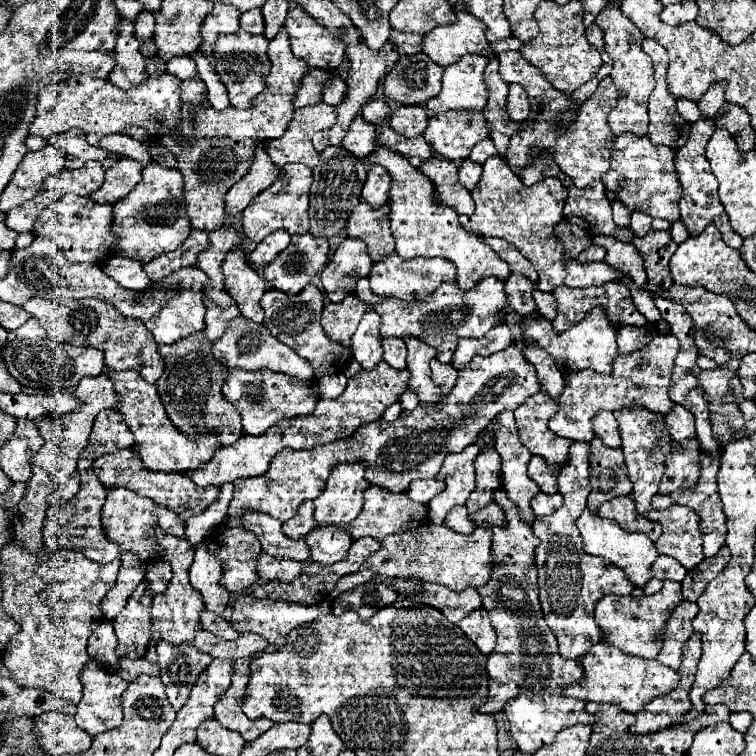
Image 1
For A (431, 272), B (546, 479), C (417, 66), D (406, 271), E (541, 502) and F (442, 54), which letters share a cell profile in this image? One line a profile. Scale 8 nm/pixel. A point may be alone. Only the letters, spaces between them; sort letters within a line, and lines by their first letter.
A D
B
C
E
F

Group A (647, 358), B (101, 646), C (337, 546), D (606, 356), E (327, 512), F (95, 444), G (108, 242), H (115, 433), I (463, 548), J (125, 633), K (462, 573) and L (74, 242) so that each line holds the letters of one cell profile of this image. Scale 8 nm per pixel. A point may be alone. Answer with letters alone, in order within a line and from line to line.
A
B
C
D
E
F H
G L
I K
J

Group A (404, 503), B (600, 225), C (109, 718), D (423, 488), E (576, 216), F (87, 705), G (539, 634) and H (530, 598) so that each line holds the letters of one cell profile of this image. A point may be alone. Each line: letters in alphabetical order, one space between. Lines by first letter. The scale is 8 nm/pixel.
A
B E
C F
D
G H

